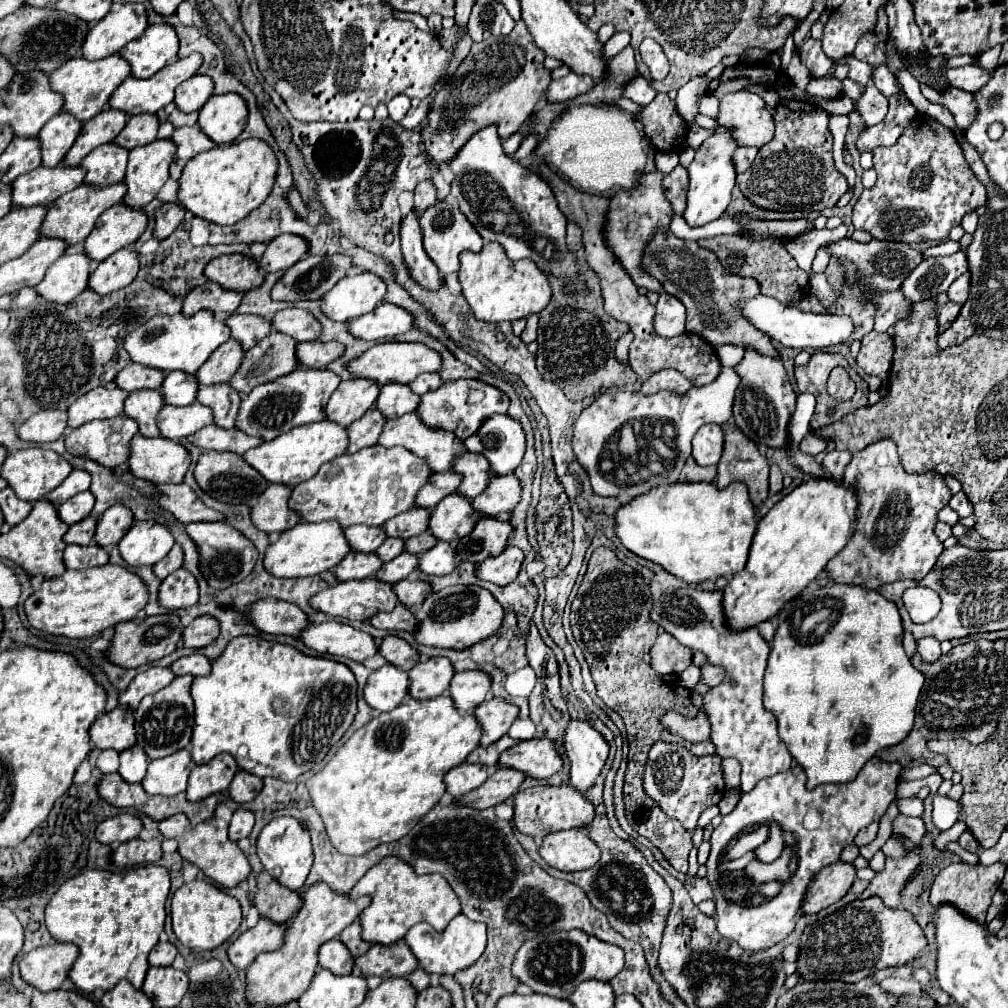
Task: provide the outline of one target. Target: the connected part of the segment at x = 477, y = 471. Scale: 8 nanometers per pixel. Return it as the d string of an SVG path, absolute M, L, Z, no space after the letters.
M466 453L466 455L458 457L456 465L452 469L456 473L464 475L464 481L460 483L458 493L462 493L462 495L466 495L470 499L478 497L492 481L490 463L480 453Z

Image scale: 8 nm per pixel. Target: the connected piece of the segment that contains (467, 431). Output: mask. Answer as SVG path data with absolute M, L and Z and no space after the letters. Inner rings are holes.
M464 379L460 381L448 381L444 383L440 389L432 391L432 393L424 393L422 395L422 401L418 405L418 413L420 413L420 419L426 423L426 425L432 425L432 427L442 427L446 431L454 431L456 435L460 435L460 439L466 439L470 437L472 433L476 433L480 429L480 425L496 415L496 413L506 413L510 407L510 399L506 397L506 393L502 393L498 387L492 387L492 385L486 385L482 381L476 381L476 379L470 379L470 383L466 383ZM474 387L480 387L486 395L480 403L474 403L474 405L466 405L466 391L468 389L474 389Z

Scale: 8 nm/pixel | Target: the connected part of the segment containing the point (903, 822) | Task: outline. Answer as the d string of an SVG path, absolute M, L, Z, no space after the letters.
M898 815L894 819L894 833L902 833L906 835L910 841L914 841L914 845L922 845L924 835L928 833L924 827L924 821L920 817L906 817L906 815Z

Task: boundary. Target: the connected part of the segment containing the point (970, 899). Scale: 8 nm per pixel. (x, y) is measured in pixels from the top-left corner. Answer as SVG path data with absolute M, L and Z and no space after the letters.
M964 861L950 863L934 879L932 889L930 889L930 903L938 905L938 901L952 901L962 913L966 913L968 917L984 923L986 921L986 911L992 903L994 893L1000 887L1000 881L1002 881L1004 873L1006 873L1004 863L994 863L994 865L988 865L988 867L970 865L970 863L964 863Z

